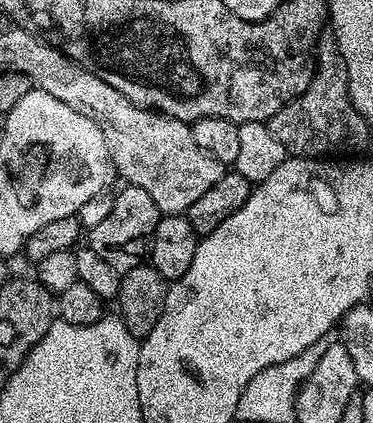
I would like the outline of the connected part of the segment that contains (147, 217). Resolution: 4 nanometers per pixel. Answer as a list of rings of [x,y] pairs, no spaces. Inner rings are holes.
[[[130,184],[122,188],[124,190],[113,197],[109,216],[102,220],[101,224],[89,230],[91,236],[89,249],[97,252],[97,256],[101,256],[101,260],[108,262],[115,270],[126,272],[134,266],[144,265],[151,249],[153,232],[161,215],[153,196],[149,196],[145,188],[137,188]]]

